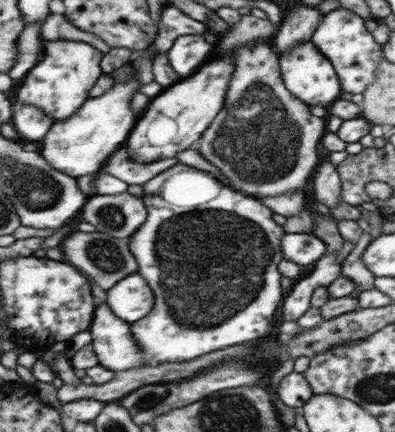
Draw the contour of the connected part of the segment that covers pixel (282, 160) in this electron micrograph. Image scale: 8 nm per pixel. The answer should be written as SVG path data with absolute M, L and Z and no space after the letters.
M261 38L236 45L230 52L234 71L228 81L222 109L216 113L194 148L202 158L222 172L230 187L236 191L254 194L254 196L280 196L280 194L296 192L300 186L308 182L308 178L312 176L320 160L316 146L322 134L325 134L324 122L322 118L310 114L308 106L294 100L295 96L288 92L287 87L282 86L277 53L272 51L272 48Z

